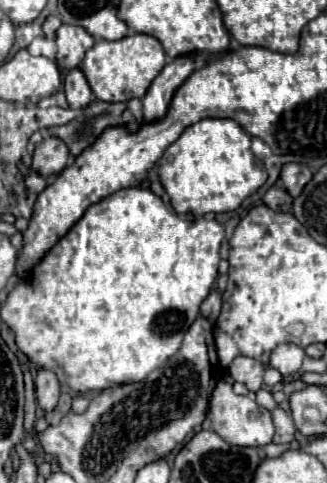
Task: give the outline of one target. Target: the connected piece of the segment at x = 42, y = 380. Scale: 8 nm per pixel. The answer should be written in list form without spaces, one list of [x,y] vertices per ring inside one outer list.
[[[39,369],[37,371],[37,379],[35,379],[35,393],[37,393],[37,403],[43,411],[53,411],[57,401],[59,401],[59,381],[55,377],[55,373],[47,371],[47,369]]]

